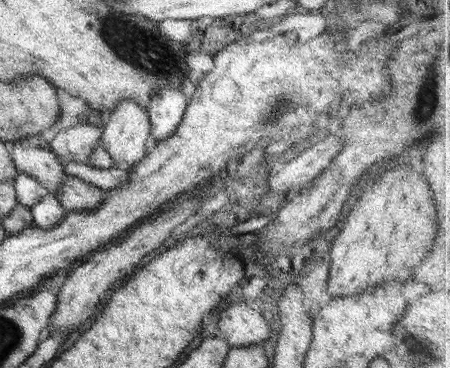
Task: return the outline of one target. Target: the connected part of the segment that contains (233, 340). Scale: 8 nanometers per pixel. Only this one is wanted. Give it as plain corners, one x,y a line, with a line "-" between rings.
230,298
219,308
218,328
220,335
226,339
231,347
245,347
263,343
270,334
270,327
262,313
253,310
242,298

